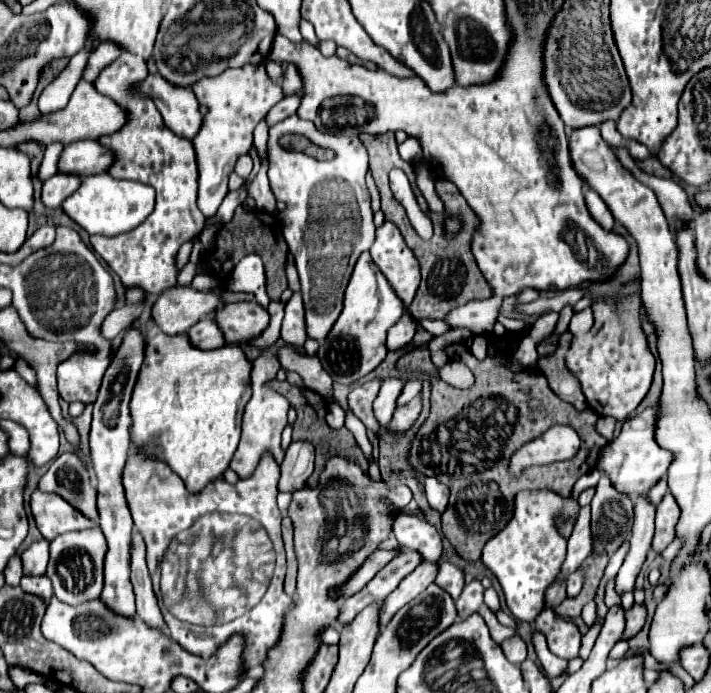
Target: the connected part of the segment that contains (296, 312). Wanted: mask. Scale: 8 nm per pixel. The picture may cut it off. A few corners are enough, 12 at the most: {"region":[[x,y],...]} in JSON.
{"region":[[300,291],[286,303],[282,339],[304,345],[308,339]]}

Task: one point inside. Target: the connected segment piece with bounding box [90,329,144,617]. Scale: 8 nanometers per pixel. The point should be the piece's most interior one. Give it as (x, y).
(110, 437)

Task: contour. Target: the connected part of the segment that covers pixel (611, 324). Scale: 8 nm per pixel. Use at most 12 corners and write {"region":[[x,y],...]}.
{"region":[[634,295],[594,303],[568,367],[588,407],[622,419],[650,389]]}

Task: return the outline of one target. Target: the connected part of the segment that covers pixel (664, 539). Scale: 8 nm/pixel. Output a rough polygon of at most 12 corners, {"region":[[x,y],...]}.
{"region":[[666,493],[656,509],[652,551],[674,541],[680,507]]}

